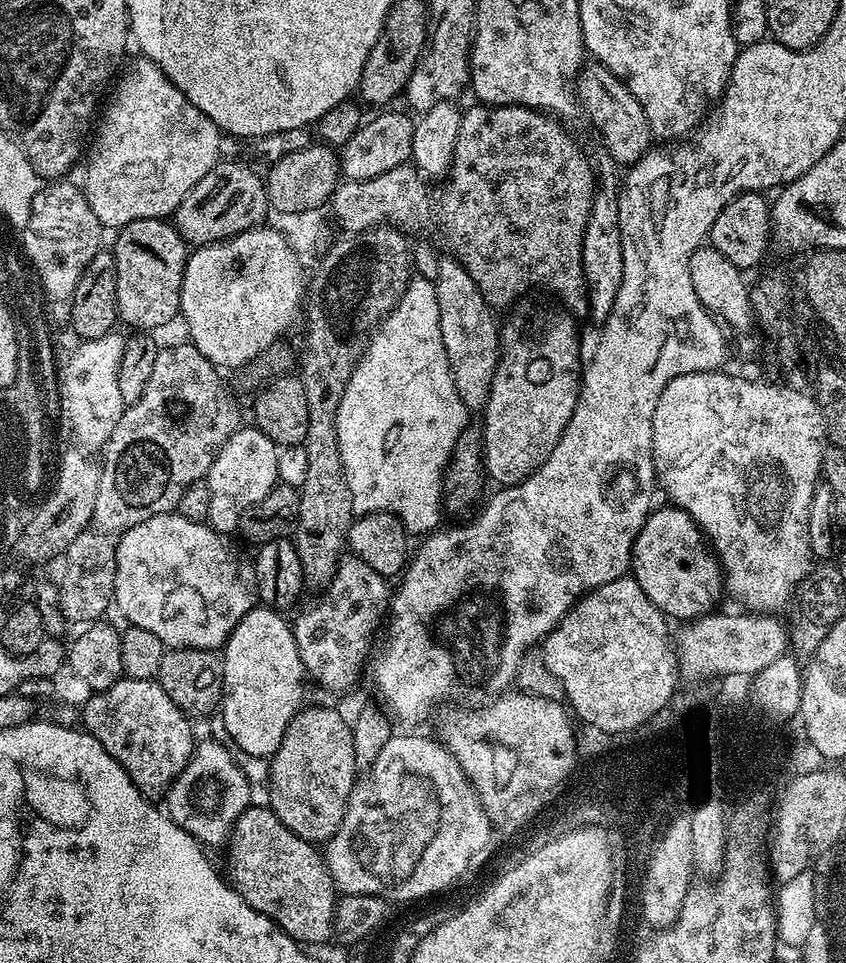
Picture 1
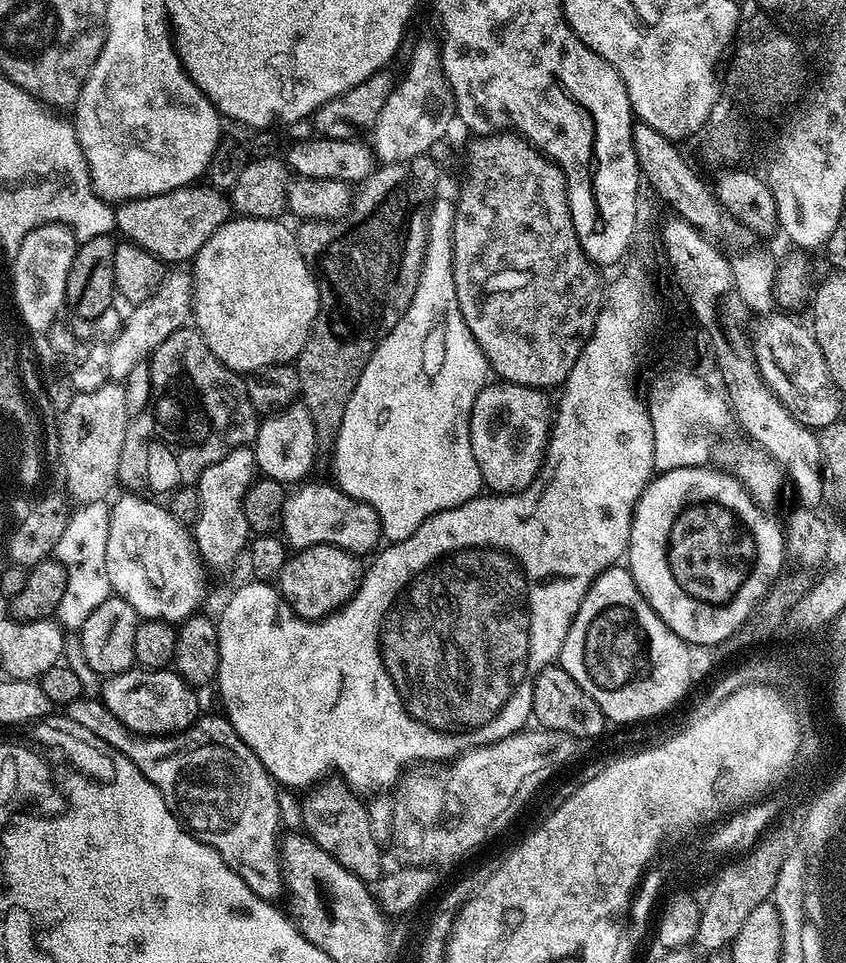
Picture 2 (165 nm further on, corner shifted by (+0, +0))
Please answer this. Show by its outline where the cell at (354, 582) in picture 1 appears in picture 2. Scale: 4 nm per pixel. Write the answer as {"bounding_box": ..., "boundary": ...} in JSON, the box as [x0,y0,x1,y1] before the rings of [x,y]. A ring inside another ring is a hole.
{"bounding_box":[278,544,366,620],"boundary":[[[312,544],[289,555],[278,577],[280,596],[304,620],[323,620],[352,601],[366,571],[361,557],[333,544]]]}

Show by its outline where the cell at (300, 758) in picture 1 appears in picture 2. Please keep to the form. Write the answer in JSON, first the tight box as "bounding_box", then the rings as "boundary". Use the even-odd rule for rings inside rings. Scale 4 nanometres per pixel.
{"bounding_box":[300,778,381,882],"boundary":[[[324,778],[303,793],[304,801],[300,804],[300,820],[304,823],[303,831],[315,844],[322,846],[330,858],[334,858],[350,874],[359,880],[371,882],[381,877],[381,845],[370,834],[370,818],[367,816],[365,801],[359,800],[357,793],[343,779]]]}

